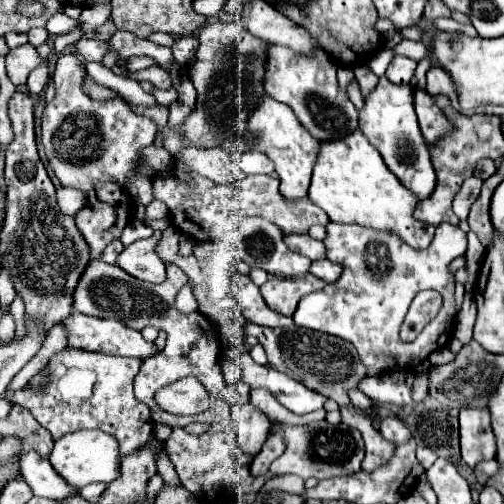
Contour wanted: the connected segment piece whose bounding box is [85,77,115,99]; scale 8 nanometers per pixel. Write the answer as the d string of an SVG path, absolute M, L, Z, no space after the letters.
M87 77L87 79L89 79L89 83L87 83L87 89L85 89L85 91L87 91L87 93L93 97L93 99L97 99L97 97L99 97L99 99L101 99L101 97L103 97L103 99L115 97L115 93L113 93L113 91L109 91L107 87L97 85L97 83L95 83L91 77Z

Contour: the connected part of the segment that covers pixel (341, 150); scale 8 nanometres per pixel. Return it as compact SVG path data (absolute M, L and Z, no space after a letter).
M355 129L343 139L321 143L309 185L309 199L319 205L335 223L357 223L373 229L397 233L413 249L425 249L435 233L435 227L413 219L415 197L387 169L379 151L367 143L367 137Z

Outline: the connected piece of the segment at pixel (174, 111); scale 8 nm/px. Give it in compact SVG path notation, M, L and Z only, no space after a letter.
M175 101L175 103L169 105L169 121L167 121L167 125L169 125L171 129L179 131L187 115L189 115L189 109L187 109L185 105L181 105L179 101Z

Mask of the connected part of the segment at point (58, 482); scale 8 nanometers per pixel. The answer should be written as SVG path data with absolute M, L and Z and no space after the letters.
M27 451L19 455L19 475L27 481L33 495L47 499L65 499L75 495L77 489L69 487L51 467L51 463L39 457L37 451Z

